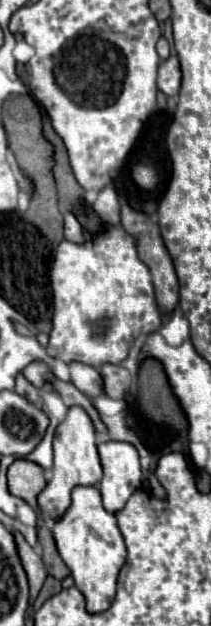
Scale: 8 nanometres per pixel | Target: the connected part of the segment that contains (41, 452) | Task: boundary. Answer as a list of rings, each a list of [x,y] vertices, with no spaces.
[[[52,422],[46,436],[44,436],[44,440],[36,446],[36,450],[28,456],[28,459],[26,456],[26,459],[17,458],[16,460],[34,460],[44,470],[50,470],[52,468],[52,436],[54,436],[54,428],[56,428],[56,424]]]

